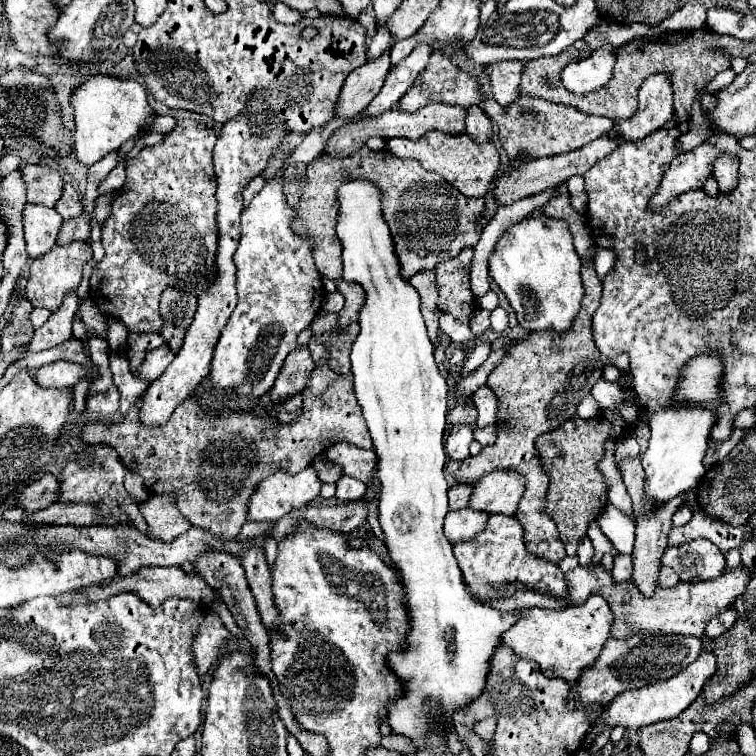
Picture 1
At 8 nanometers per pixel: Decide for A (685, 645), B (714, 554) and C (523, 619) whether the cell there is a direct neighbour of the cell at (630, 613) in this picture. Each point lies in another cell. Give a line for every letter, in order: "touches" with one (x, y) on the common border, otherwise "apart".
A: touches (657, 632)
B: touches (702, 580)
C: touches (605, 600)

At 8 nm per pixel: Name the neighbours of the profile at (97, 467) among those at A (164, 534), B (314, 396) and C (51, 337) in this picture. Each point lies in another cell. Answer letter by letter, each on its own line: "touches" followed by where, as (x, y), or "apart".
A: touches (143, 518)
B: touches (115, 450)
C: apart

